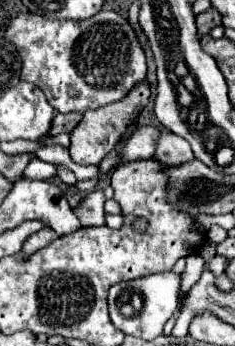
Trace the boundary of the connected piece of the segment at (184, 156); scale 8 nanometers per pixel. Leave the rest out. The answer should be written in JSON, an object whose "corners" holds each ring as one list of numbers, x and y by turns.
{"corners":[[165,131,159,139,155,159,161,161,163,165,179,165,185,161,193,161,195,155,191,151,191,145,183,137,177,137,175,133]]}

